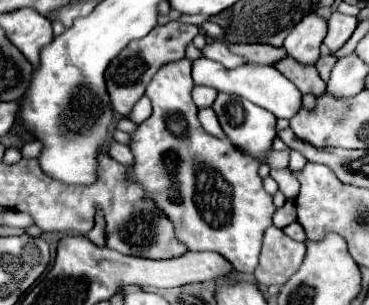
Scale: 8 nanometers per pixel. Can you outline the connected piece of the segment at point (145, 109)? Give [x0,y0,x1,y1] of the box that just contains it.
[129,95,152,125]

